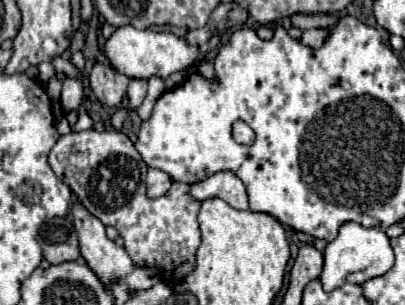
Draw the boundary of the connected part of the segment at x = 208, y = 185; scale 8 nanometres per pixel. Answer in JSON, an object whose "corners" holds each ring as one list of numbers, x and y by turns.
{"corners":[[217,172,217,174,193,184,191,196,201,202,209,200,209,198,221,198,237,210,249,208,245,184,233,172]]}

